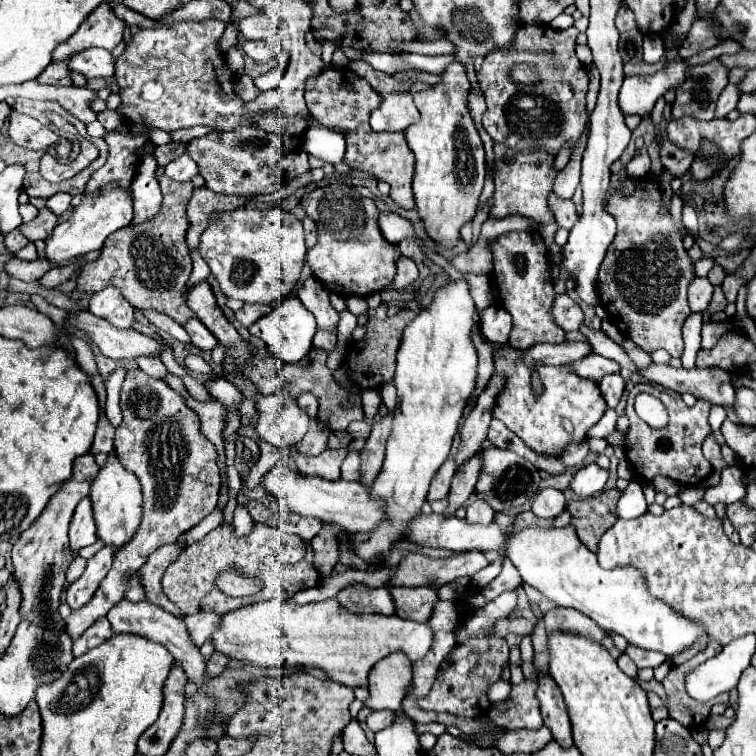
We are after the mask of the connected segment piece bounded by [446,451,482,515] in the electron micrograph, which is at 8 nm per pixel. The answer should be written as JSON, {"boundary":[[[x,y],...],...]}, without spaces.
{"boundary":[[[482,451],[472,455],[466,463],[462,463],[458,473],[454,475],[450,495],[448,495],[450,505],[446,509],[446,515],[454,515],[456,509],[474,493],[478,477],[480,477],[480,469],[482,469],[482,457],[480,455],[482,455]]]}

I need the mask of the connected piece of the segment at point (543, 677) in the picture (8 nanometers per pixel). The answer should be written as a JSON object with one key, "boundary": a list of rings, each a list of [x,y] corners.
{"boundary":[[[538,673],[538,689],[536,699],[540,703],[540,711],[544,717],[544,725],[554,733],[554,739],[562,747],[569,748],[574,744],[572,731],[570,731],[570,719],[566,713],[566,705],[562,699],[562,693],[554,679],[548,673]]]}

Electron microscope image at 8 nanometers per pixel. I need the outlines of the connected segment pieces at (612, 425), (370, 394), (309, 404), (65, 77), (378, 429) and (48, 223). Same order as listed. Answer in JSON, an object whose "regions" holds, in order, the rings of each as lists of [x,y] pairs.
{"regions":[[[[608,409],[604,413],[604,417],[588,431],[588,437],[608,437],[616,429],[616,421],[618,421],[616,411],[614,409]]],[[[368,389],[362,393],[362,409],[365,417],[373,419],[379,412],[381,397],[377,389]]],[[[304,393],[297,398],[297,402],[309,416],[316,416],[318,413],[319,403],[317,397],[312,393]]],[[[52,61],[44,69],[44,73],[40,73],[36,77],[36,81],[42,85],[72,85],[68,73],[70,73],[70,69],[66,67],[66,61]]],[[[390,411],[386,417],[380,417],[380,421],[374,421],[372,433],[366,439],[366,445],[362,449],[362,483],[372,485],[372,481],[378,477],[384,457],[386,457],[386,441],[392,431],[392,419],[394,413]]],[[[40,209],[40,215],[32,221],[32,223],[22,223],[18,229],[22,229],[22,235],[28,237],[30,241],[36,241],[36,239],[46,239],[50,237],[54,225],[58,225],[60,217],[54,215],[50,209]]]]}

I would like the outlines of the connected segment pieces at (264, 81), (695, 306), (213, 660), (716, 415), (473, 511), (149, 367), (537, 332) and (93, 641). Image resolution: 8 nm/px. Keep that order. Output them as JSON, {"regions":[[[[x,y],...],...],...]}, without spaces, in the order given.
{"regions":[[[[272,69],[272,71],[268,71],[266,75],[258,77],[254,83],[256,83],[256,87],[258,87],[260,91],[270,91],[270,89],[276,89],[276,87],[278,87],[278,83],[280,83],[280,77],[282,77],[282,73]]],[[[694,279],[690,283],[690,289],[688,289],[688,303],[692,307],[692,311],[706,311],[710,299],[712,299],[712,283],[708,279]]],[[[214,652],[208,659],[208,665],[206,666],[206,675],[213,678],[221,674],[228,663],[229,659],[221,653]]],[[[712,405],[712,409],[710,409],[710,427],[712,427],[712,429],[720,429],[720,425],[722,425],[724,419],[726,419],[724,407]]],[[[476,493],[476,503],[466,509],[466,519],[470,523],[490,523],[494,519],[494,509],[488,505],[482,493]]],[[[140,356],[136,363],[139,369],[154,378],[163,379],[168,372],[161,359],[157,357]]],[[[512,231],[500,235],[492,243],[494,253],[494,283],[498,287],[500,305],[512,315],[514,327],[510,333],[512,347],[532,347],[536,343],[562,343],[564,331],[554,323],[550,307],[554,301],[554,281],[548,271],[548,249],[538,231]]],[[[102,617],[102,619],[98,619],[94,625],[90,625],[90,629],[86,629],[86,631],[82,633],[82,637],[78,637],[78,639],[74,641],[72,651],[74,651],[76,657],[80,657],[80,655],[86,653],[88,649],[92,649],[92,647],[104,643],[106,639],[110,639],[112,635],[114,635],[114,631],[110,629],[110,621],[106,621],[106,617]]]]}

